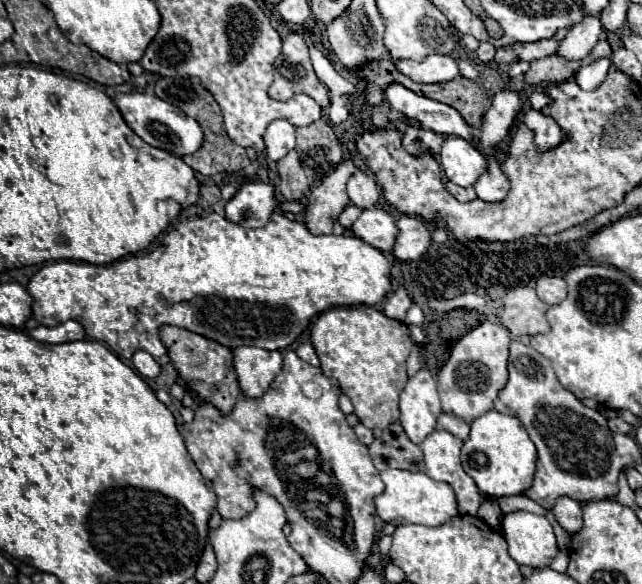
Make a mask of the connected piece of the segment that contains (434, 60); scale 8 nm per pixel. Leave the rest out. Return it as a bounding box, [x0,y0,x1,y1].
[396,54,460,84]

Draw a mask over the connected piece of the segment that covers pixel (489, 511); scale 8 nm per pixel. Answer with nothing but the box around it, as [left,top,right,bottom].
[478,498,500,528]

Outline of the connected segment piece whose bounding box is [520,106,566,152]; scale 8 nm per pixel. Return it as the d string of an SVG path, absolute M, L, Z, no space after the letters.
M526 106L526 110L520 110L520 120L530 130L534 130L536 146L540 152L558 146L566 138L564 132L560 130L560 126L550 116L544 116L540 110L532 110Z

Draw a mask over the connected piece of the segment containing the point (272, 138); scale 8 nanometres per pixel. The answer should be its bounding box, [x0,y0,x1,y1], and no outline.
[264,120,296,160]

